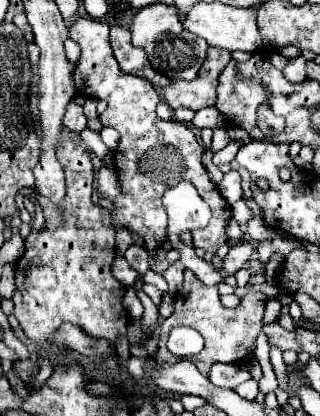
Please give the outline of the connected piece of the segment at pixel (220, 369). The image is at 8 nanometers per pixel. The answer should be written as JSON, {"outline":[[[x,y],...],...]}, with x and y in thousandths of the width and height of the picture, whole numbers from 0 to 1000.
{"outline":[[[678,873],[678,877],[659,882],[653,911],[659,911],[659,921],[666,921],[672,930],[734,935],[734,930],[753,925],[759,916],[784,911],[784,901],[778,901],[778,887],[772,887],[759,873],[753,873],[753,882],[734,877],[734,873],[722,873],[722,877],[691,877],[691,873]]]}

